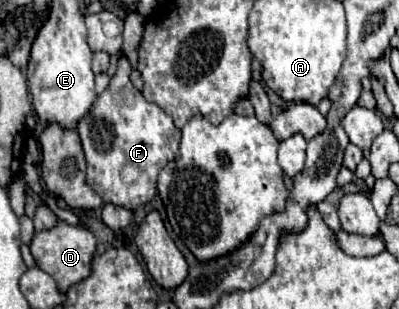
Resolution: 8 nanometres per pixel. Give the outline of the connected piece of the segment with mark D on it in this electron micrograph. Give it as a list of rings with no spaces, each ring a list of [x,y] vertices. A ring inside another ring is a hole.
[[[59,220],[51,230],[35,232],[29,246],[37,266],[57,280],[61,292],[67,292],[73,284],[85,280],[91,274],[91,258],[95,252],[95,244],[97,244],[95,236],[85,226],[71,226]]]

